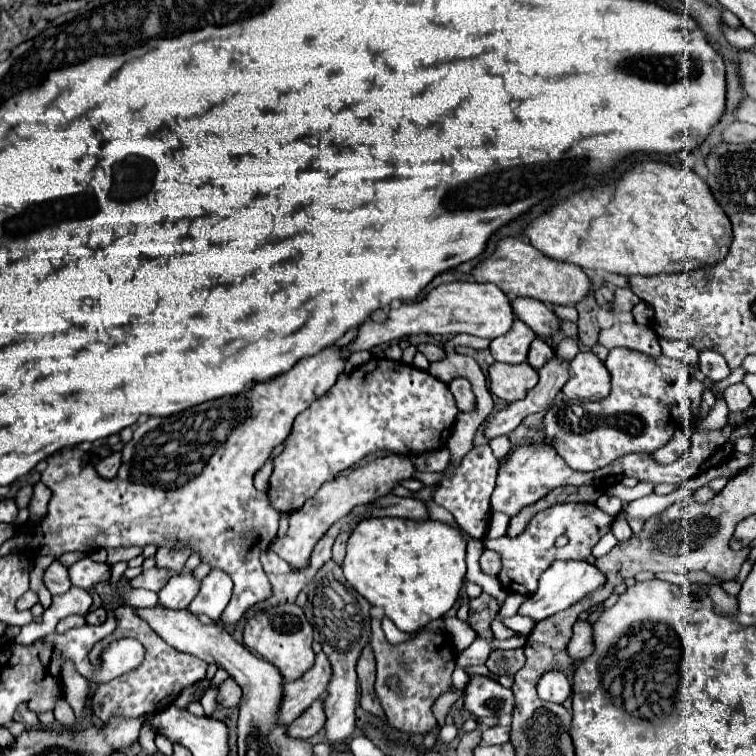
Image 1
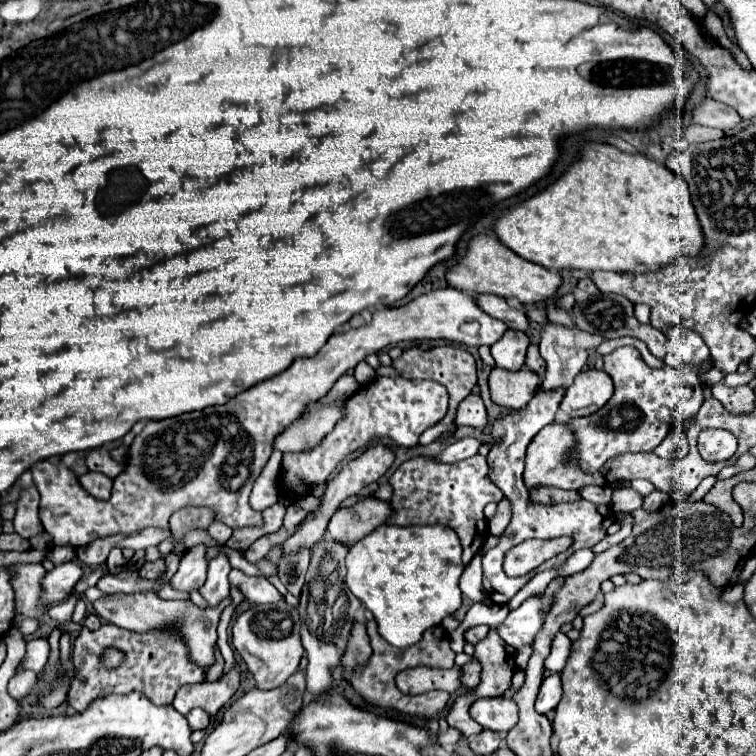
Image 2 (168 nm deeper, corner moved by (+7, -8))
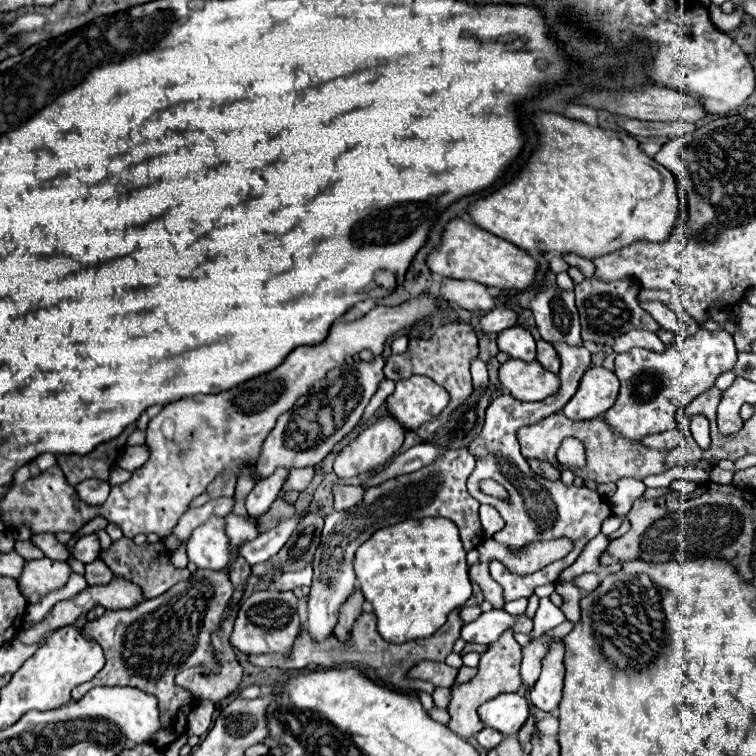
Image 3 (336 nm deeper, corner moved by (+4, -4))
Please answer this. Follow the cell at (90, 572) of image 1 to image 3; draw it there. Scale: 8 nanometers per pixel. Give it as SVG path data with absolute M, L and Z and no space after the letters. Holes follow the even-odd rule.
M48 558L30 560L24 566L18 586L24 598L28 600L28 604L36 604L48 592L64 588L70 574L72 574L72 568L68 562L60 562L60 560L52 562Z

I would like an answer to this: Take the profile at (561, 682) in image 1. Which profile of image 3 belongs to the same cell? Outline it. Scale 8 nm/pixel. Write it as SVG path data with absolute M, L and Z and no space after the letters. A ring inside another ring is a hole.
M556 642L552 644L550 652L546 654L542 662L542 674L536 680L536 684L530 690L530 700L536 708L544 712L552 712L558 708L562 698L562 686L564 686L564 644Z

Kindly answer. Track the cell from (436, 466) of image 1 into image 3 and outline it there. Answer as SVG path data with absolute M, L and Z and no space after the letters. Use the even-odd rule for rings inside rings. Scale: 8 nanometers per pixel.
M456 448L448 456L436 460L436 464L424 466L410 474L390 478L380 486L368 488L362 504L358 504L356 508L350 508L348 512L332 512L326 516L322 540L314 554L312 564L314 578L308 596L308 634L312 640L322 642L334 634L340 606L356 590L356 576L352 570L354 552L376 530L398 524L408 518L444 516L458 526L466 552L478 548L484 542L484 530L478 516L480 502L472 498L470 492L466 490L466 480L474 472L474 468L476 468L476 456L468 448Z

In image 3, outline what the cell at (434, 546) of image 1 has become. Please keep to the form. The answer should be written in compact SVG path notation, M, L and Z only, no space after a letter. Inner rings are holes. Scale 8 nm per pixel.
M448 518L404 520L374 532L356 550L354 572L360 582L360 590L364 598L374 606L380 636L392 644L404 644L410 640L432 636L446 622L446 616L458 606L464 606L464 602L472 594L472 584L468 578L468 564L466 564L466 550L462 546L456 524Z

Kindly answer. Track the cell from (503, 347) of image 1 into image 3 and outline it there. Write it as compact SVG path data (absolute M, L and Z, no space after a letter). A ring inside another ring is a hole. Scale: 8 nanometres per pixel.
M512 326L498 334L496 338L498 350L506 352L510 358L532 362L536 360L536 342L532 334L522 326Z

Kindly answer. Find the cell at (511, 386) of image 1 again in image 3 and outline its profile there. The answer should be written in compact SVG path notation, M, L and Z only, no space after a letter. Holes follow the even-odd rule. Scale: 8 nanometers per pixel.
M510 358L498 370L498 380L504 392L522 402L544 400L552 392L556 392L556 374L544 370L536 360L522 362Z

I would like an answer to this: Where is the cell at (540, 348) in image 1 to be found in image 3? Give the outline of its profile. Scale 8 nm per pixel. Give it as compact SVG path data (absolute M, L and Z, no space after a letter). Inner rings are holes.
M538 340L536 346L538 346L538 356L536 356L536 360L538 360L546 370L550 370L550 372L556 374L556 372L558 372L558 366L560 366L560 362L558 362L560 358L558 358L554 346L548 344L548 342L544 342L544 340Z

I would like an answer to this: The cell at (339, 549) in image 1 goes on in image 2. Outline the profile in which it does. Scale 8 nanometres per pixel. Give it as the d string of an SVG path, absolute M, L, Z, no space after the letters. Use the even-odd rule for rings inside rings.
M361 498L351 508L337 510L329 520L327 532L339 542L355 544L363 536L373 532L377 526L385 524L389 514L389 502L377 498Z

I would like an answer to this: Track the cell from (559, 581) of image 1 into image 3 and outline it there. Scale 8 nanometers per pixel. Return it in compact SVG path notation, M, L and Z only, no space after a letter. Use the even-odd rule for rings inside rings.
M490 610L480 614L478 620L462 626L462 638L466 642L478 642L478 644L492 644L496 642L506 630L512 632L524 632L528 634L532 630L532 620L524 614L512 616L506 610Z

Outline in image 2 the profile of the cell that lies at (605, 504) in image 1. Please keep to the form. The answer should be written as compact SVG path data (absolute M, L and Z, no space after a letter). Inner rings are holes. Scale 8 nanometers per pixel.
M587 486L587 488L579 490L579 496L589 500L589 502L593 502L593 504L609 504L611 488L609 486L605 486L605 488L601 488L601 486Z

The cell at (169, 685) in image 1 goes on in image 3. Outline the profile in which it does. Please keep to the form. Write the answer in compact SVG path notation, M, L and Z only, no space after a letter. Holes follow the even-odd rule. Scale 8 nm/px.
M196 570L190 578L190 582L178 582L176 586L172 586L168 592L164 592L158 598L152 600L144 600L144 604L138 604L132 610L118 610L118 612L104 612L102 618L94 620L94 622L86 622L84 626L84 636L96 640L106 656L106 664L104 668L90 680L84 682L80 686L76 686L72 690L72 698L80 700L88 690L92 690L94 686L134 686L134 688L142 688L144 692L150 692L158 698L158 708L160 708L160 720L162 720L162 730L152 736L152 744L160 750L164 750L166 746L170 746L180 734L184 734L186 730L186 718L190 714L190 710L194 708L194 698L184 690L178 688L174 684L174 676L184 670L184 668L192 668L192 666L200 666L202 670L218 670L220 664L216 662L216 654L210 642L212 632L216 632L220 628L222 616L224 616L224 608L230 602L234 588L232 582L228 580L228 574L224 570L220 572L204 572L204 570Z

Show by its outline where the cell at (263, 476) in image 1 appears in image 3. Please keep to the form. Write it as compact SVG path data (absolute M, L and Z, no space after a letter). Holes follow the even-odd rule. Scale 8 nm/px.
M278 468L278 472L274 472L272 476L262 478L260 482L256 482L256 486L252 488L252 492L246 498L248 514L250 516L262 516L270 508L274 498L278 496L284 480L286 480L286 470Z

